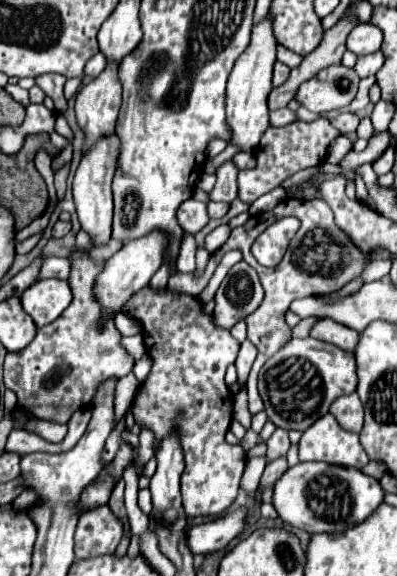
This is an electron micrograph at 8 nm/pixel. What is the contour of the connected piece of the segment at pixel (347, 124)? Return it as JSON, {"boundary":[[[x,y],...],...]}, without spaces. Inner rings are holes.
{"boundary":[[[343,113],[339,115],[337,119],[331,121],[335,129],[339,129],[341,133],[355,133],[357,125],[359,125],[359,117],[357,115],[351,115],[351,113]]]}

